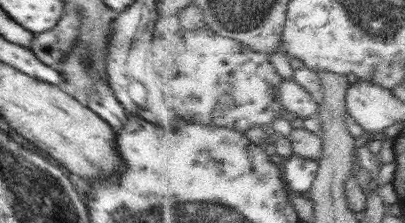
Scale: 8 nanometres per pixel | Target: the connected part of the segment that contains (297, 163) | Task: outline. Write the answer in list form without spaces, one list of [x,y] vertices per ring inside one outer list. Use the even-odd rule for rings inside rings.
[[[294,154],[286,164],[285,181],[290,188],[308,196],[318,177],[320,166],[321,162],[318,160]]]

